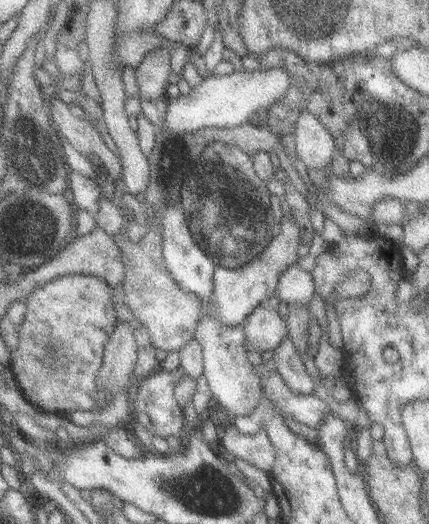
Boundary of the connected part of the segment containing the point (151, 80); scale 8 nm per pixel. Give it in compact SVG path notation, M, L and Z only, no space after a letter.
M155 49L137 65L133 71L138 89L136 96L140 102L163 99L168 84L168 75L171 73L169 54L165 49Z

